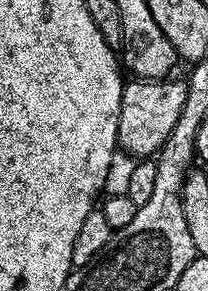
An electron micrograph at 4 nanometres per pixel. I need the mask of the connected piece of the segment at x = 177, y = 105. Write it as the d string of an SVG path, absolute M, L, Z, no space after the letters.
M170 75L160 81L129 79L121 91L121 110L119 111L119 131L117 143L133 159L149 159L160 153L163 143L175 131L175 122L183 111L187 100L187 84L177 75Z

